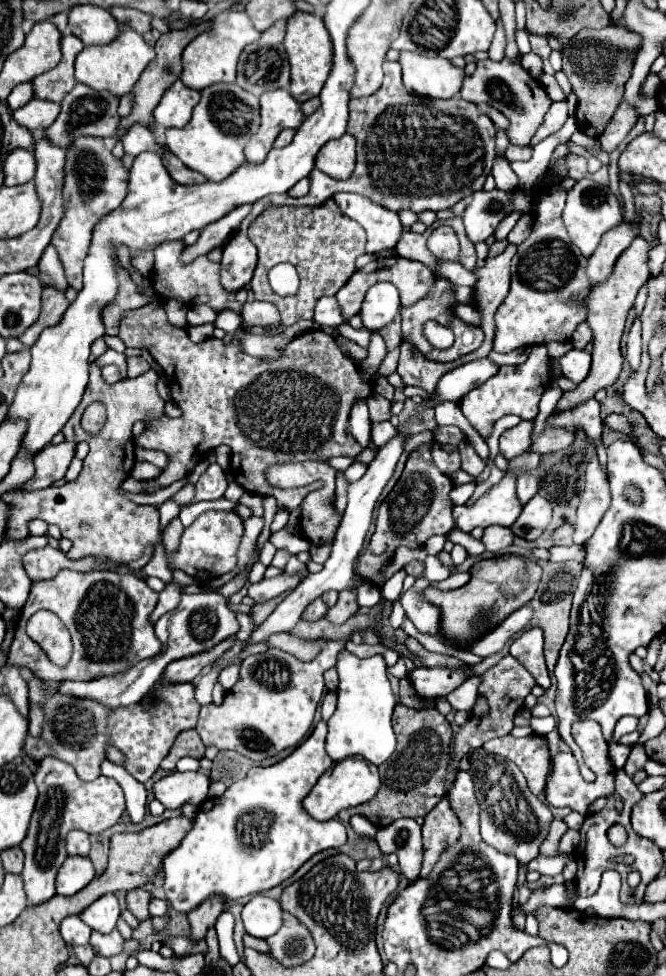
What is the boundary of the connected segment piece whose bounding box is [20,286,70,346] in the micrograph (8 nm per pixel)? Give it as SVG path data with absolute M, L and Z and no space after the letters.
M44 286L44 290L42 290L42 312L40 312L40 318L20 336L20 340L26 346L32 346L44 328L56 324L62 318L62 314L66 312L68 304L70 302L66 300L64 292L58 292L58 288Z

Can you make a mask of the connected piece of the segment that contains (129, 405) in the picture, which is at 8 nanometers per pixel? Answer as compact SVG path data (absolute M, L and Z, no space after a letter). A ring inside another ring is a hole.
M98 366L90 368L90 382L84 392L82 404L74 410L74 416L64 424L62 434L66 440L84 440L90 446L88 456L84 458L84 468L78 478L64 486L50 486L44 490L11 491L2 496L8 504L12 502L12 514L6 524L5 539L21 540L29 536L28 522L32 518L42 518L44 522L56 524L62 532L62 538L72 542L68 550L70 558L82 556L100 556L112 562L132 562L142 558L148 546L156 548L160 542L160 516L154 506L140 506L130 502L120 494L122 482L130 476L134 467L135 444L132 435L134 420L144 420L146 416L162 416L164 400L158 396L158 373L148 370L138 378L126 378L116 384L106 384ZM92 402L106 402L108 422L100 434L90 436L82 430L80 418L84 408Z

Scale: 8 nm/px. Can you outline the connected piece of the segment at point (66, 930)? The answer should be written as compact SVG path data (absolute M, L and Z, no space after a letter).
M68 916L60 924L60 932L66 944L76 946L76 944L88 944L92 930L80 920L80 916Z

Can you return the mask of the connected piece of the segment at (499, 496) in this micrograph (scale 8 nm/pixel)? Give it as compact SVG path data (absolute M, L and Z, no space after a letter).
M506 472L506 476L492 486L472 508L454 506L453 517L462 532L470 532L476 526L512 526L520 516L522 504L516 498L516 474Z

